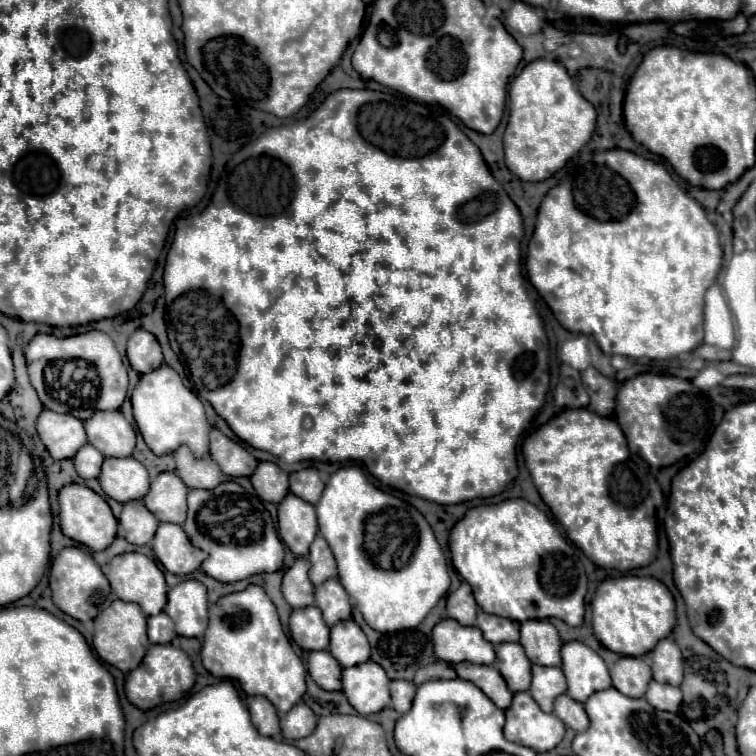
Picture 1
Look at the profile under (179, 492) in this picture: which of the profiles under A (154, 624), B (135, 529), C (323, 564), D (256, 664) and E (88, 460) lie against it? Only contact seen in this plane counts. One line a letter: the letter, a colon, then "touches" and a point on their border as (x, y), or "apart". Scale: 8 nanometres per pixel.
A: apart
B: touches (150, 511)
C: apart
D: apart
E: apart

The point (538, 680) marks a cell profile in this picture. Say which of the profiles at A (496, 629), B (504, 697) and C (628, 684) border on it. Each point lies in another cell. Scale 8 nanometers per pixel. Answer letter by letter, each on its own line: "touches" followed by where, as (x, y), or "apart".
A: apart
B: apart
C: apart

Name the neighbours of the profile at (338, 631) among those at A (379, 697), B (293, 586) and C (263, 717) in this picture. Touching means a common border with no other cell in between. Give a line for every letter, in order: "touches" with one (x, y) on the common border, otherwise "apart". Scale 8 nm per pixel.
A: touches (356, 663)
B: apart
C: apart

